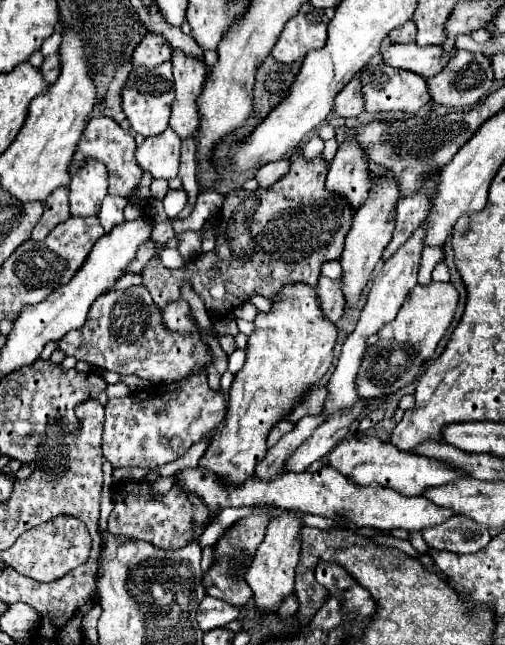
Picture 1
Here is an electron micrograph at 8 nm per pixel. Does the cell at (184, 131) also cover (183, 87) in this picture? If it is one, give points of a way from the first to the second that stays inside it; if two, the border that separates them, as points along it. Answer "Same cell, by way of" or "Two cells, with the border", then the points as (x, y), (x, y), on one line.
Same cell, by way of (185, 109)

